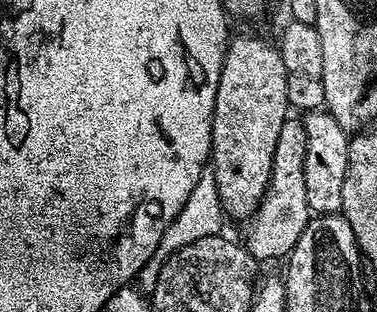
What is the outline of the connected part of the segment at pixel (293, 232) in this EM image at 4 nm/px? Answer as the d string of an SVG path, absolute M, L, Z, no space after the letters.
M286 119L284 126L280 126L280 138L276 138L276 154L272 158L266 193L245 225L244 245L259 262L274 260L277 256L289 257L296 242L300 242L300 234L304 234L304 226L308 226L312 213L308 206L308 193L304 191L304 154L307 150L308 134L301 119Z

